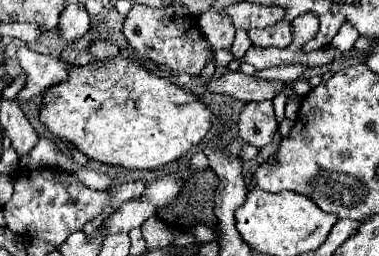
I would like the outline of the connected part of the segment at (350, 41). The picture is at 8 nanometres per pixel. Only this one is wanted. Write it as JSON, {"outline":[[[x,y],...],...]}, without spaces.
{"outline":[[[344,23],[344,27],[338,31],[338,35],[332,39],[332,45],[330,47],[334,47],[336,51],[350,51],[352,47],[354,47],[354,43],[356,43],[356,39],[358,39],[360,35],[356,35],[356,31],[354,31],[354,27],[352,25],[348,25],[348,23]]]}

